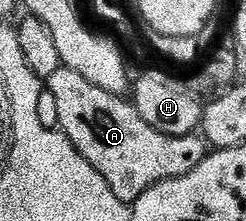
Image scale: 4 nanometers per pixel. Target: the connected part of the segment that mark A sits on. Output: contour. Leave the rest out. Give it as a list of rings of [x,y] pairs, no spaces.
[[[63,67],[54,71],[54,75],[50,75],[46,83],[46,93],[47,96],[52,96],[52,105],[56,108],[55,124],[60,132],[66,135],[66,139],[70,139],[70,143],[74,143],[78,155],[82,155],[82,159],[86,159],[86,163],[90,163],[90,167],[94,167],[94,171],[98,171],[98,175],[102,175],[102,179],[110,183],[110,191],[114,191],[114,195],[118,195],[118,199],[123,201],[137,201],[147,189],[166,179],[190,175],[190,171],[194,171],[194,167],[198,167],[198,163],[202,163],[202,159],[210,152],[203,136],[196,133],[162,135],[162,131],[154,131],[154,127],[150,127],[150,123],[146,123],[146,119],[138,115],[135,105],[127,96],[119,97],[110,91],[102,91],[102,87],[94,87],[94,83],[78,75],[78,71]]]

